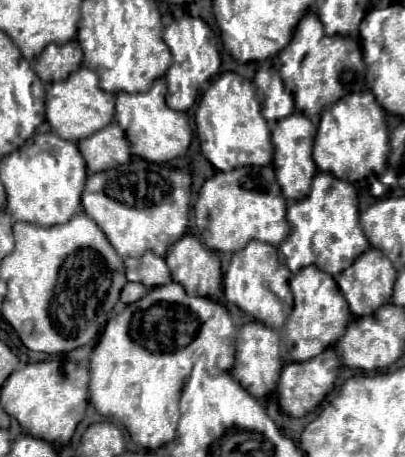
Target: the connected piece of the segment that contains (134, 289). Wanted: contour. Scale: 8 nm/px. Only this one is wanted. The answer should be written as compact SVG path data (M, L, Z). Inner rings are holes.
M127 283L121 291L121 301L123 303L135 303L137 299L141 299L147 293L147 287L141 283Z

